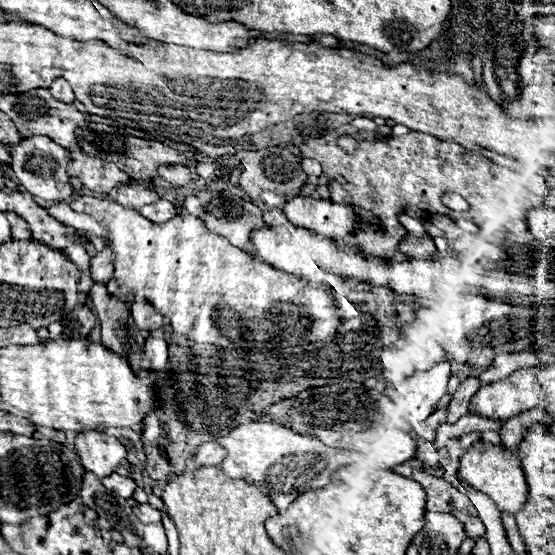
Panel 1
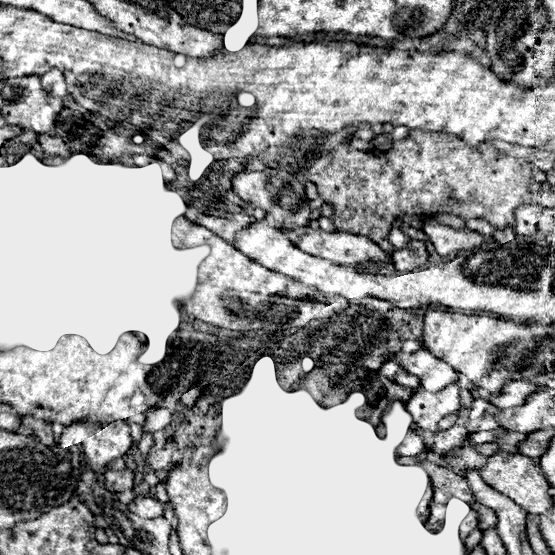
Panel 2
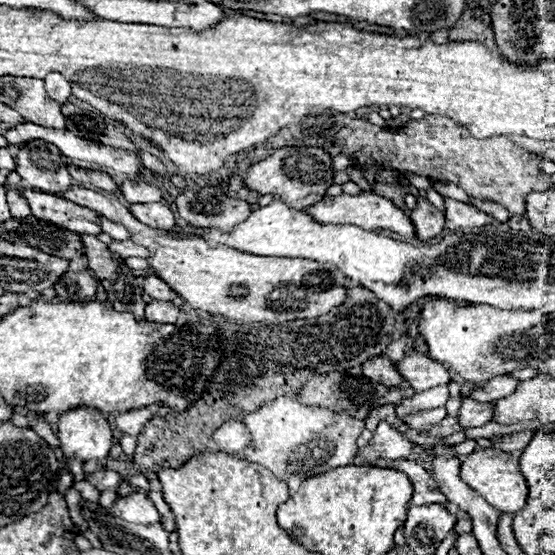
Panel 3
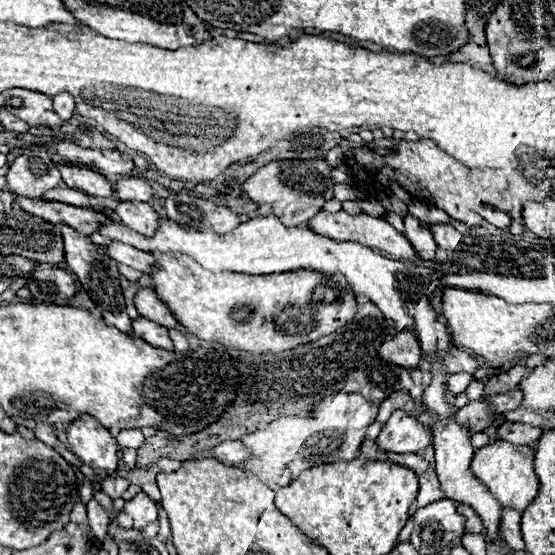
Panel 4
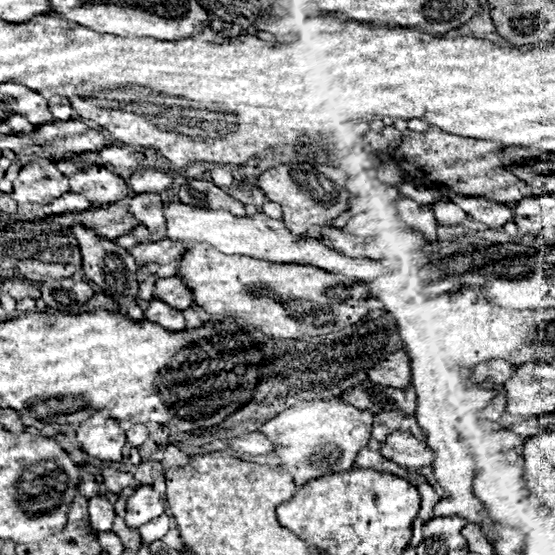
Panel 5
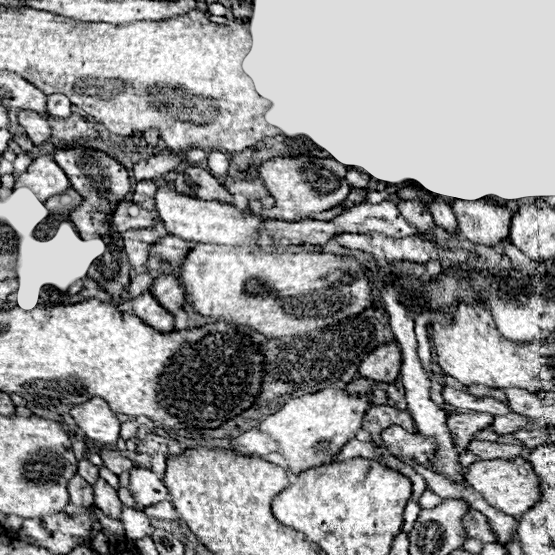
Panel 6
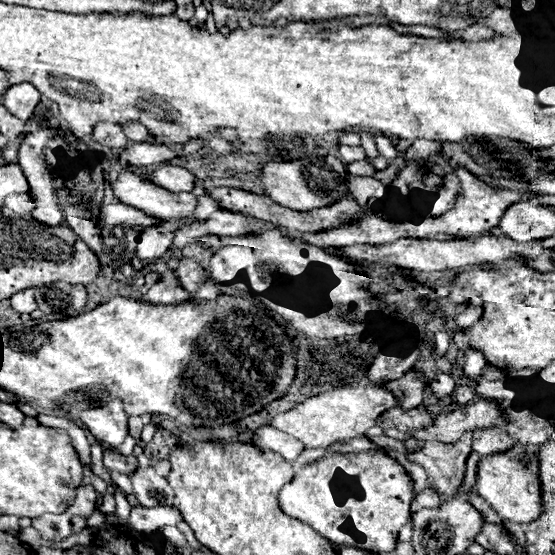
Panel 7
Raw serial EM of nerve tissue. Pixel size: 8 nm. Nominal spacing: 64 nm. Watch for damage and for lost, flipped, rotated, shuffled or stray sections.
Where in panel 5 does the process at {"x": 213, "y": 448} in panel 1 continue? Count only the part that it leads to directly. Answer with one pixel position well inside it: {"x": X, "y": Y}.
{"x": 254, "y": 444}

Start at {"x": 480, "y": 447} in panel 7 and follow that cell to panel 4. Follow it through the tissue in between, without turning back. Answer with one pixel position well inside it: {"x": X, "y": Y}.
{"x": 520, "y": 434}

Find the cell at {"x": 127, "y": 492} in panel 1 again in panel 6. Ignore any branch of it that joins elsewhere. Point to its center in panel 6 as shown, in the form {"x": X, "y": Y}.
{"x": 117, "y": 463}

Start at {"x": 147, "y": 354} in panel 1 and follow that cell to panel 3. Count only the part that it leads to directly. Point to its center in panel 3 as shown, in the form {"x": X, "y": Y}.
{"x": 161, "y": 312}

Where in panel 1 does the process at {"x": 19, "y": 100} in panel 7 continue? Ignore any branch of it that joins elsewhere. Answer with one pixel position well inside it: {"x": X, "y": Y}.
{"x": 62, "y": 90}

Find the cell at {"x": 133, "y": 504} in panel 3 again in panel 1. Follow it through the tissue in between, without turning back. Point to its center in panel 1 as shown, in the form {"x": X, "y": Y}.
{"x": 147, "y": 513}

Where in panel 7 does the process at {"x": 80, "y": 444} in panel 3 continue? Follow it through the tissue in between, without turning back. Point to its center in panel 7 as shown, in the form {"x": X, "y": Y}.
{"x": 109, "y": 423}

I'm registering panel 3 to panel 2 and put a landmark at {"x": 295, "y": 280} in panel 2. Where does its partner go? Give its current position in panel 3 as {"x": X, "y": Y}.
{"x": 303, "y": 262}

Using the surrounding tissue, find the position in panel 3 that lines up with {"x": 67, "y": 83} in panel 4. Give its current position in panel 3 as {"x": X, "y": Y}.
{"x": 53, "y": 67}

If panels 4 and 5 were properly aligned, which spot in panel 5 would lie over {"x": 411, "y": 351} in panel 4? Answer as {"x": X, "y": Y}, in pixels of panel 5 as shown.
{"x": 401, "y": 376}

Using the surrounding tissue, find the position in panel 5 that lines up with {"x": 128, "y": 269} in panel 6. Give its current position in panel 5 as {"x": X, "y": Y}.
{"x": 134, "y": 271}

